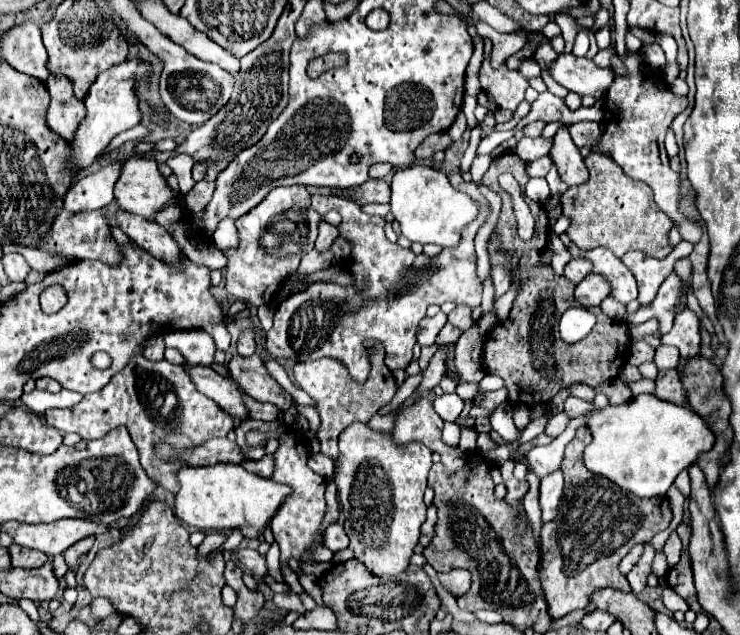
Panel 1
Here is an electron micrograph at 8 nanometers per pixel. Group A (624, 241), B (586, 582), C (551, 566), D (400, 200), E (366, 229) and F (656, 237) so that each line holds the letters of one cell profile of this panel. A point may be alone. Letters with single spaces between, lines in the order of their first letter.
A F
B C
D
E

